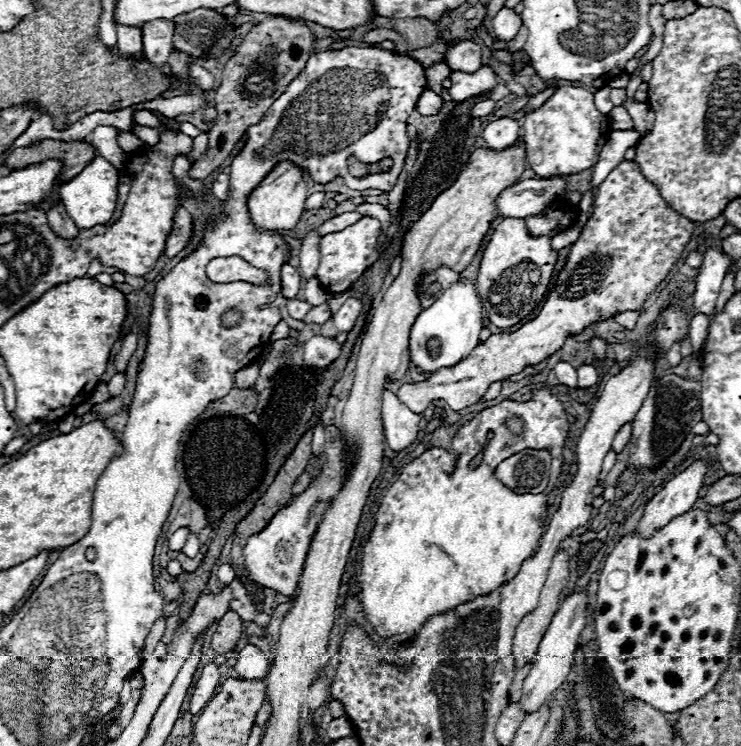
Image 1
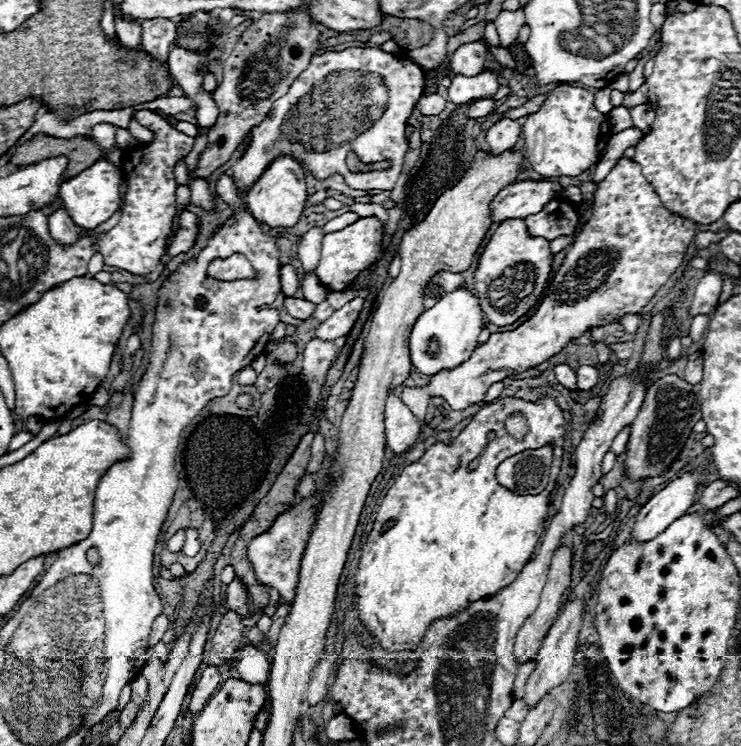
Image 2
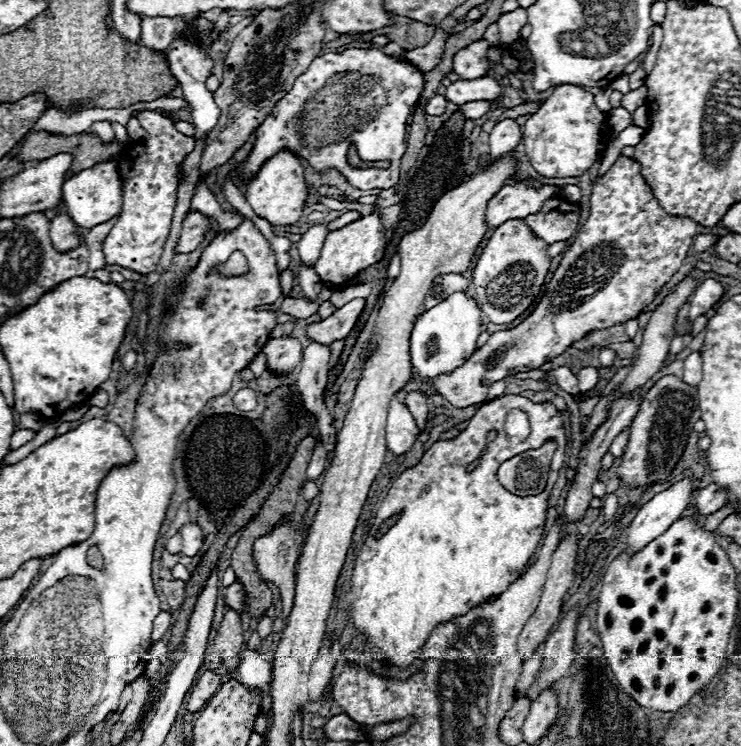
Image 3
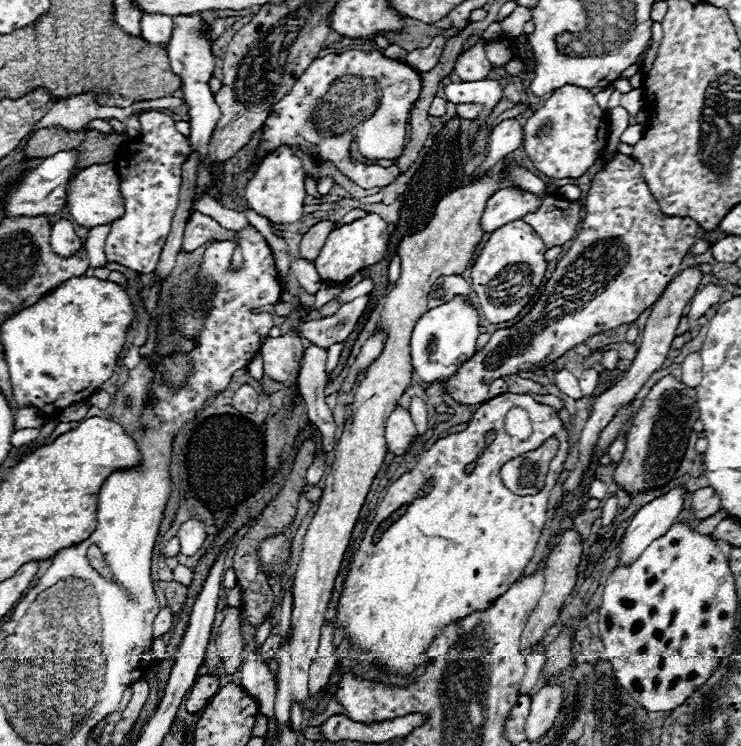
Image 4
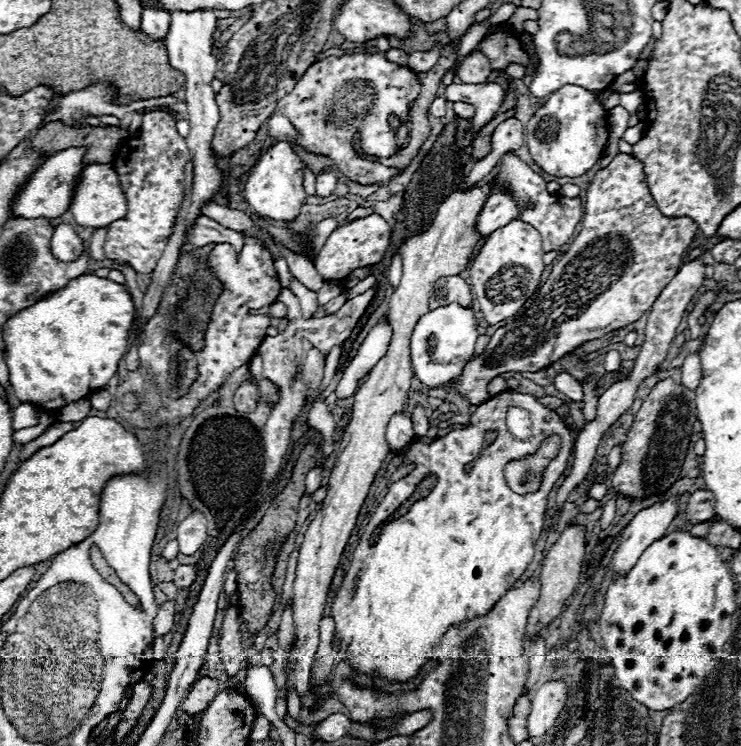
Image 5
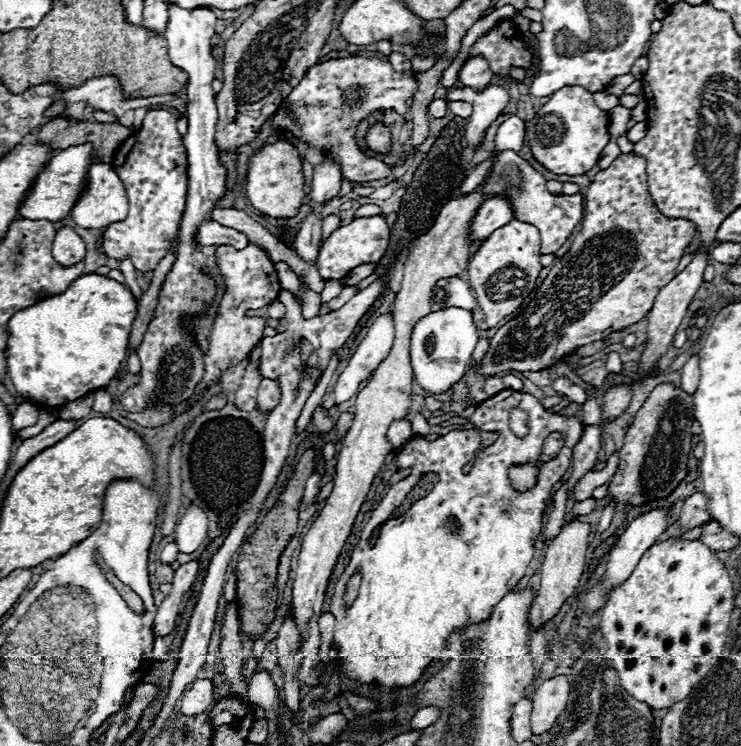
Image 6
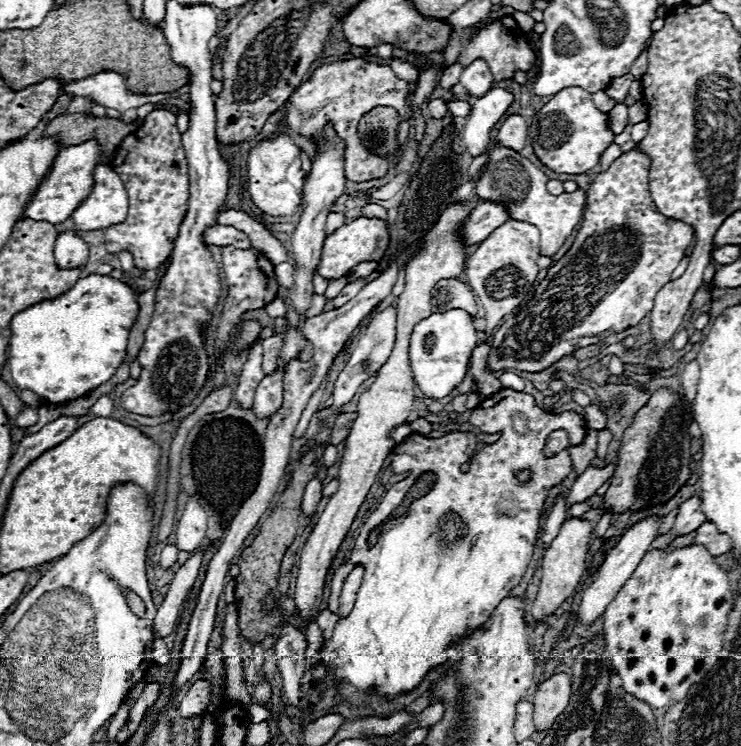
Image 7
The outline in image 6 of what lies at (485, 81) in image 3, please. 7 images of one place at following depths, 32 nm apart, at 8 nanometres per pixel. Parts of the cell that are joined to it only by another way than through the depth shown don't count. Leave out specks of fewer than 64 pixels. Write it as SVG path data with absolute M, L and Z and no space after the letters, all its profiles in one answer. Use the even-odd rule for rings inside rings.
M490 84L482 94L476 94L472 88L448 88L448 100L464 100L472 104L472 116L466 122L464 138L468 142L468 148L474 152L484 136L488 126L504 112L506 104L510 102L510 96L504 88Z

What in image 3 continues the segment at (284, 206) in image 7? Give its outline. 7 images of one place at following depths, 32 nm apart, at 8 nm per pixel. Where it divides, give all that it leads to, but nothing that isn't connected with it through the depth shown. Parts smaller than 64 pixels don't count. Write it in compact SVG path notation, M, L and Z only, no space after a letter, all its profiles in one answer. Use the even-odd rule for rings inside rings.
M280 150L278 154L274 154L272 158L268 158L262 164L258 174L248 184L244 196L246 196L248 204L252 206L252 210L260 218L266 218L272 226L296 224L302 216L302 208L304 208L306 196L308 196L306 180L304 180L304 168L302 168L300 160L292 152Z

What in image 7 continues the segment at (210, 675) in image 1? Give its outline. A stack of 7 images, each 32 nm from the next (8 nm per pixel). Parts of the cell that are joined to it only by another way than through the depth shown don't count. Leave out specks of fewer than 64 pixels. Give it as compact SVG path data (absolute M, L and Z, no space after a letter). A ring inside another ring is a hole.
M196 680L192 684L192 688L186 692L184 700L180 702L180 714L186 718L204 716L208 712L208 706L210 706L210 694L212 694L210 682L208 680Z

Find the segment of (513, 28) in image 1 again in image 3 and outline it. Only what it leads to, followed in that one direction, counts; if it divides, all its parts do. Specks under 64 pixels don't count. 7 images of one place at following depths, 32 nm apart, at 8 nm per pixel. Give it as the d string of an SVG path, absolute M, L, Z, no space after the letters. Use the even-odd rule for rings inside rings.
M516 8L514 12L508 12L504 16L498 18L498 28L500 28L500 42L506 46L506 44L512 44L518 36L520 36L520 30L522 26L528 22L528 14L526 14L526 8Z

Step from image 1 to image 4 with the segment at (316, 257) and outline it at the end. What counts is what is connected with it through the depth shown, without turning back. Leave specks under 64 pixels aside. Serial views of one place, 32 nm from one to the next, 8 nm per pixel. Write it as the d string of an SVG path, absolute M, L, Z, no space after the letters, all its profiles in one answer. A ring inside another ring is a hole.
M322 220L322 222L318 222L316 226L312 226L312 228L302 236L300 256L302 256L304 260L314 262L316 256L320 254L322 246L324 246L328 234L332 232L332 228L334 228L334 222L332 222L332 220Z

